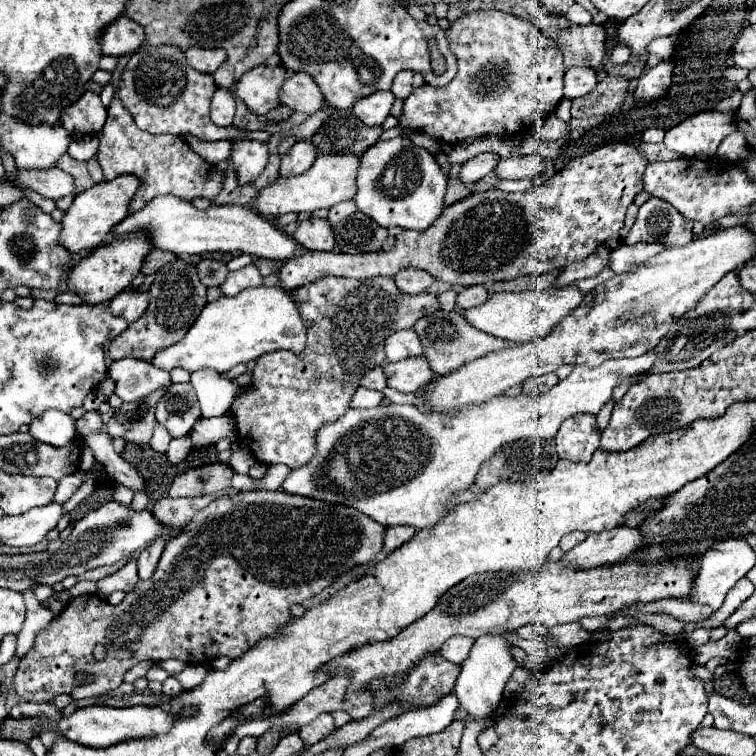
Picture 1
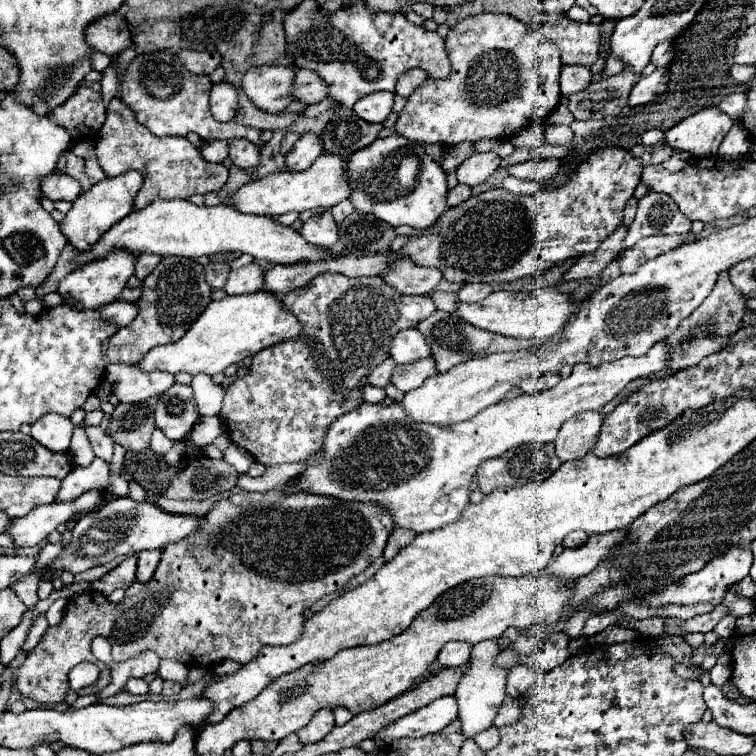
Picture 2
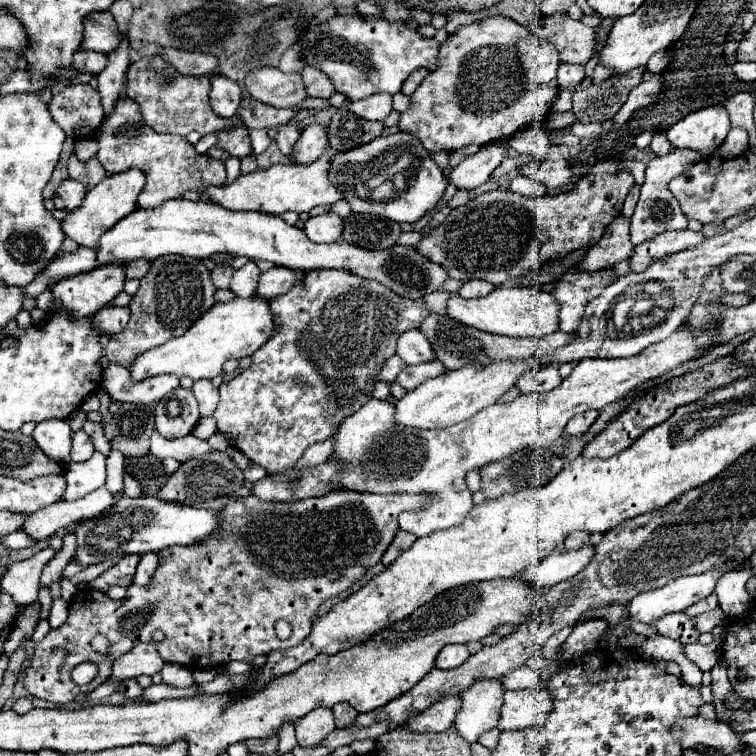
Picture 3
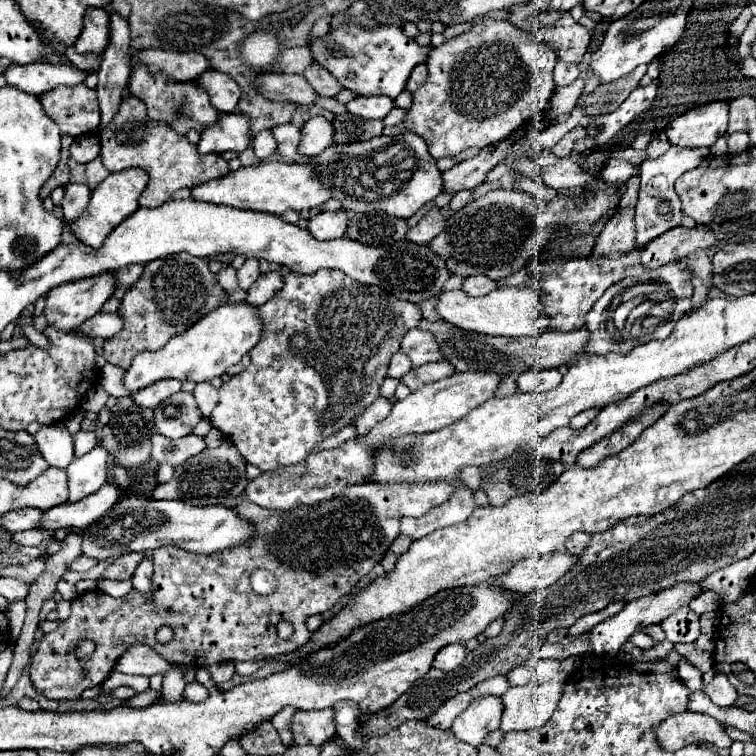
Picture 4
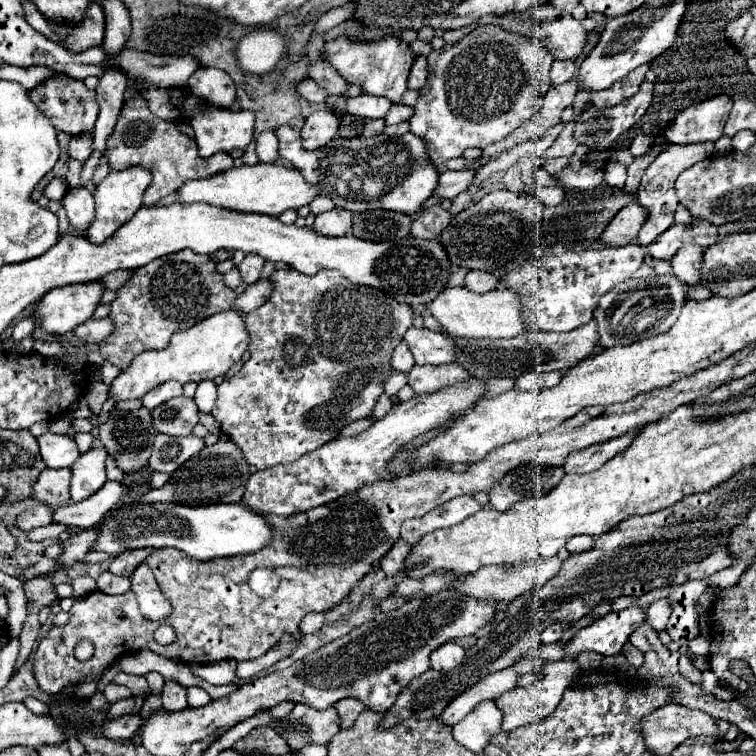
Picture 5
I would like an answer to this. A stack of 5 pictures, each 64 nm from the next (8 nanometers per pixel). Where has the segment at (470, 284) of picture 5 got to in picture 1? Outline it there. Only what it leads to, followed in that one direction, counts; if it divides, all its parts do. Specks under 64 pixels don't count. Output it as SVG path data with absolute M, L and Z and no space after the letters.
M468 286L468 288L462 288L460 294L458 294L458 300L456 300L456 308L458 310L468 310L472 306L480 306L488 300L488 290L484 286Z

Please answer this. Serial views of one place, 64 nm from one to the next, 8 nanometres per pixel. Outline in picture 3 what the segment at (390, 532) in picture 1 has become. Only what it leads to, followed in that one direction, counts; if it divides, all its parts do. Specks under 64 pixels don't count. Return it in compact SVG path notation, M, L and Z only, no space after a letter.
M398 530L398 534L394 536L392 544L388 546L388 550L384 552L382 556L382 564L384 566L390 566L406 548L410 548L410 544L416 540L416 536L412 536L410 532L404 532L404 530Z

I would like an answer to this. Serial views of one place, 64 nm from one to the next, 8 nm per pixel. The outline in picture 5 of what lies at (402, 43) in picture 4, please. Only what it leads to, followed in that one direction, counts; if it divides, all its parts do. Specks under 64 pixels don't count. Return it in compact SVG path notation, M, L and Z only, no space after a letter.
M338 36L334 40L326 40L322 54L326 56L326 62L332 62L332 68L344 76L350 84L356 84L362 88L366 94L378 94L388 98L394 104L400 104L400 98L404 94L408 72L416 60L414 52L410 50L410 44L406 44L398 36L384 36L382 40L374 42L360 42L360 40L350 40L346 36Z

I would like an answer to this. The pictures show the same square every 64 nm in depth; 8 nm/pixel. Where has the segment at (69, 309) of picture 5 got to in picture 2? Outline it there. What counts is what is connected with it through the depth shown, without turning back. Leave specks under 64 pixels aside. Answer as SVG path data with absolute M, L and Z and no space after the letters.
M112 252L112 256L104 256L104 260L94 260L92 264L82 264L78 270L70 272L58 286L58 292L72 304L80 308L102 308L116 300L124 290L128 278L134 274L138 256L132 252Z

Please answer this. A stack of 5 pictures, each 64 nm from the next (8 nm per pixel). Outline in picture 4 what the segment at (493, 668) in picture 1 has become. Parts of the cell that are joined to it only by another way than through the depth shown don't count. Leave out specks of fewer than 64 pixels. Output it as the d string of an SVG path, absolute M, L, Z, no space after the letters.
M480 696L480 700L472 700L472 706L454 720L452 732L458 740L478 746L488 732L500 728L500 716L502 700L496 696Z

